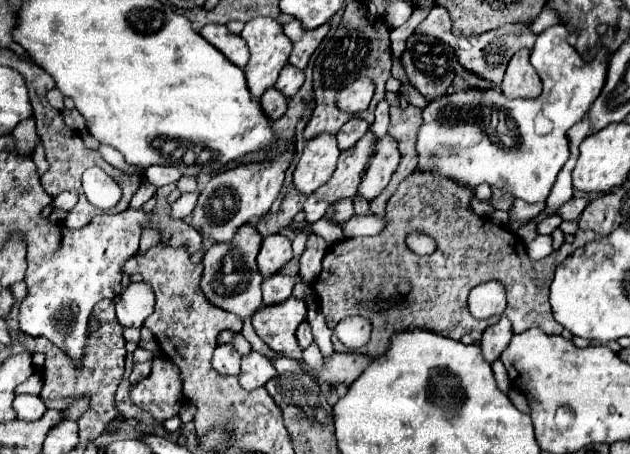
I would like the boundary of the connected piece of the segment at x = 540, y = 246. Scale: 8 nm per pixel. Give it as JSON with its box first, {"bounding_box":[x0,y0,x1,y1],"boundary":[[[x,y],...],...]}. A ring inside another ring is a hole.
{"bounding_box":[526,235,552,259],"boundary":[[[538,235],[534,243],[526,245],[530,259],[544,259],[552,253],[552,235]]]}

